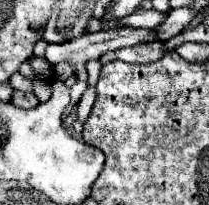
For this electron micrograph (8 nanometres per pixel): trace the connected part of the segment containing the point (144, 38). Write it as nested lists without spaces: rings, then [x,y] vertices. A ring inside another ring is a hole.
[[[117,28],[117,30],[101,30],[95,34],[87,34],[85,38],[75,38],[63,44],[49,44],[45,58],[49,64],[57,66],[61,62],[69,62],[73,66],[73,74],[79,80],[87,80],[85,64],[89,60],[97,60],[103,52],[135,46],[139,42],[153,42],[153,32],[147,28]]]

